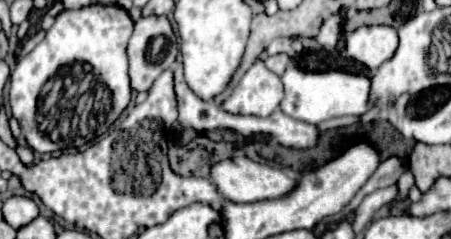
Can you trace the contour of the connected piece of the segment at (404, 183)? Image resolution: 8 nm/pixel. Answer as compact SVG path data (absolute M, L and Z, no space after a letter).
M406 171L406 173L398 179L396 187L398 187L398 197L396 197L394 201L406 201L406 199L408 199L408 191L414 187L414 175L412 175L410 171Z

